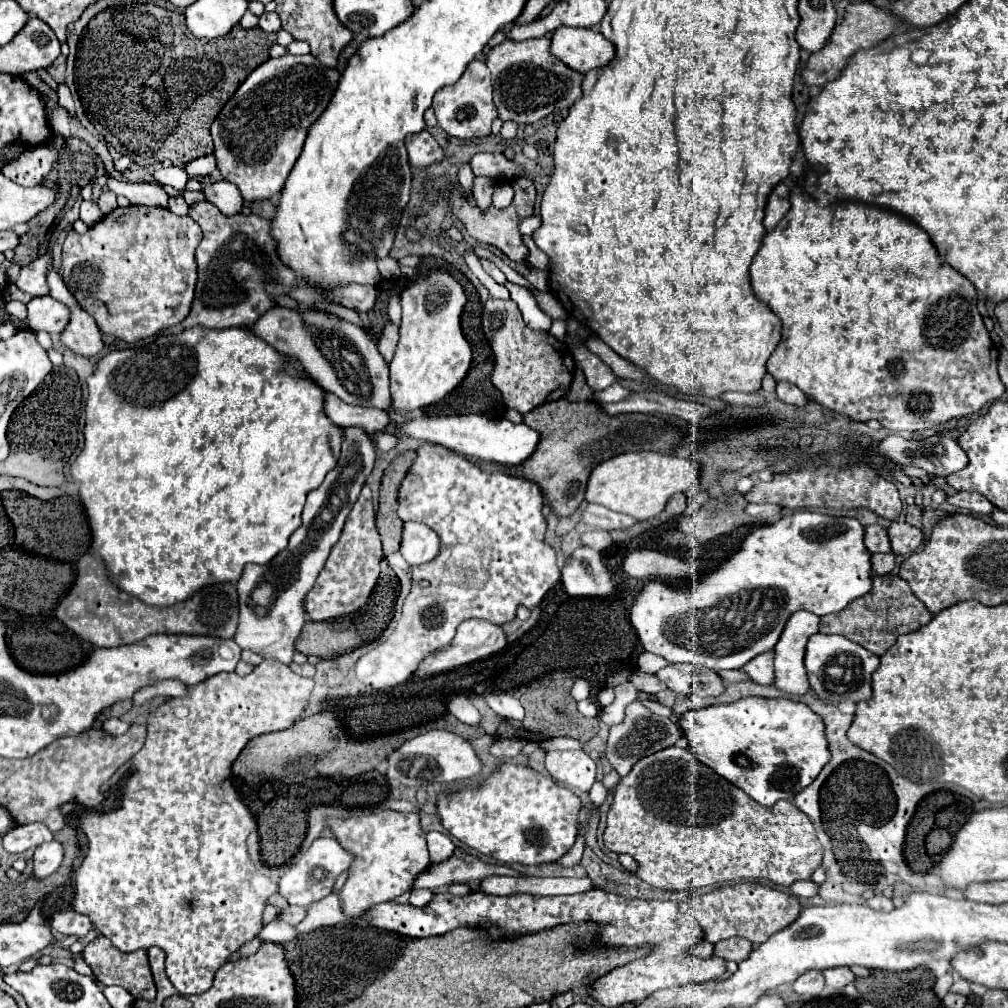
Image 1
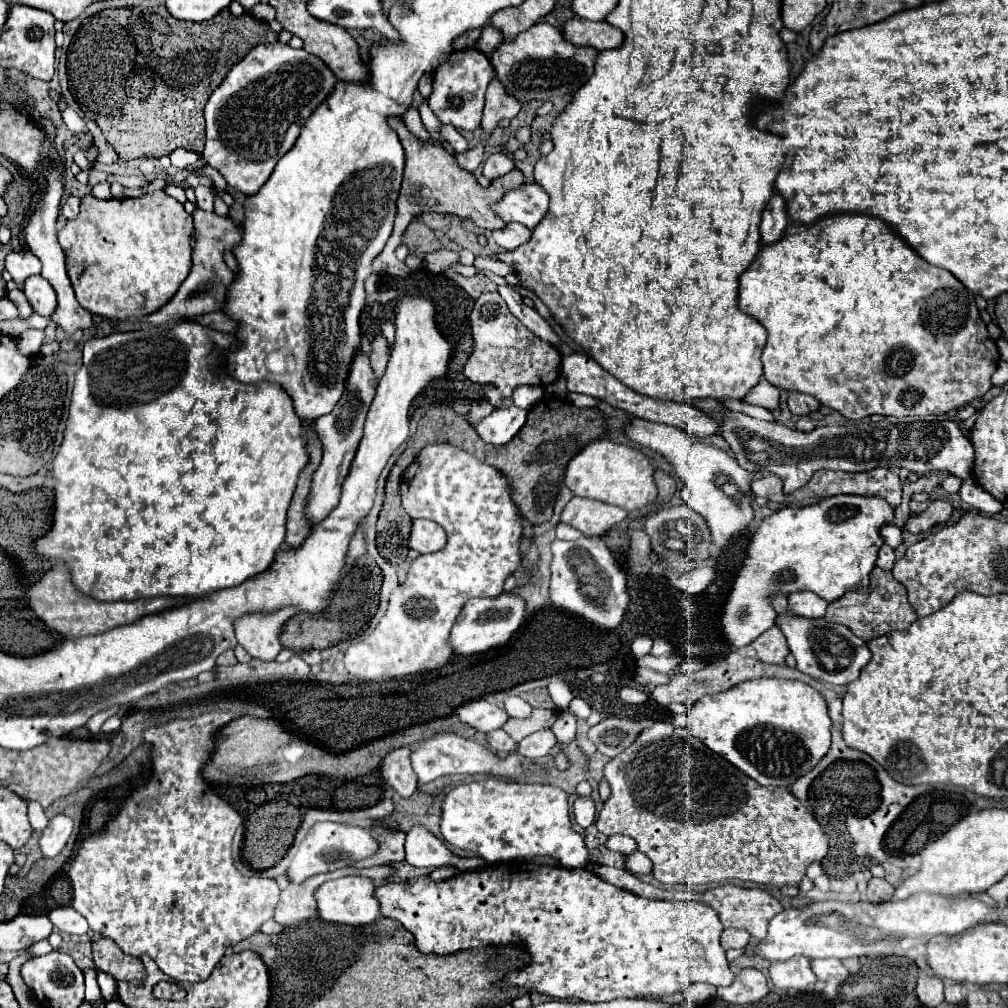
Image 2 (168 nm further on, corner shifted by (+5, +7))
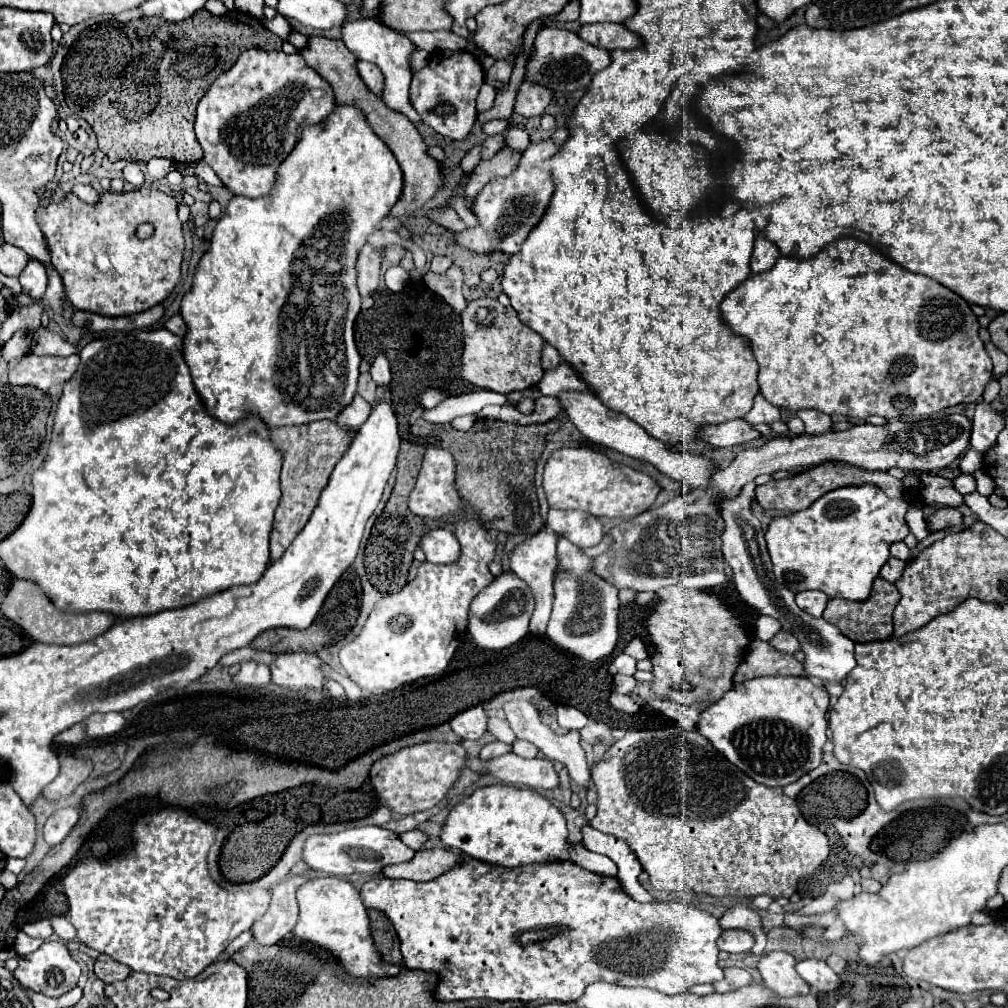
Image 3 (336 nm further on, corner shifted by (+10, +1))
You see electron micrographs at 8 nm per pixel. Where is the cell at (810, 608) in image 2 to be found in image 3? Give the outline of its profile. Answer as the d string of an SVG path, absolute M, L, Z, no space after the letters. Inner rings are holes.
M818 589L802 591L802 593L796 593L796 603L798 603L798 607L804 607L804 611L810 613L812 617L822 617L828 597L826 597L826 593L822 593Z

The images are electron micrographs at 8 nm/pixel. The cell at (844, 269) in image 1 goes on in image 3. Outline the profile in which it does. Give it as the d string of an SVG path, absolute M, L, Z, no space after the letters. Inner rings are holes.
M840 239L832 245L828 245L826 249L822 249L818 255L804 259L804 261L780 257L778 263L770 271L752 275L738 289L734 289L734 293L726 295L726 299L720 305L720 315L722 315L724 323L736 335L748 339L750 349L760 365L760 371L758 371L760 395L778 409L788 409L788 411L816 409L820 413L846 415L850 419L866 419L868 415L882 415L888 421L924 417L924 415L932 415L932 413L942 411L952 405L976 403L978 399L982 399L986 385L992 381L992 361L986 355L984 343L978 337L978 319L972 313L970 305L960 295L956 295L954 291L936 283L934 279L928 279L926 275L916 275L916 273L910 273L910 271L898 267L894 261L886 259L880 251L876 251L874 247L870 247L862 241L856 241L856 239Z

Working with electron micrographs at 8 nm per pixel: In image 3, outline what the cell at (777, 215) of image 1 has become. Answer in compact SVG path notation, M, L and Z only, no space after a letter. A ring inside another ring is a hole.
M758 235L754 251L752 251L752 257L750 257L752 275L772 269L776 259L778 259L778 249L768 239L762 239L762 235Z

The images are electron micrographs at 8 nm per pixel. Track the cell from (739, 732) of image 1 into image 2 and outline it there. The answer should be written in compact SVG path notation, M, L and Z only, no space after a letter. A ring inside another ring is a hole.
M751 679L723 693L705 695L691 707L691 733L719 757L763 787L791 787L795 779L811 771L831 745L831 719L825 699L809 685L787 679Z

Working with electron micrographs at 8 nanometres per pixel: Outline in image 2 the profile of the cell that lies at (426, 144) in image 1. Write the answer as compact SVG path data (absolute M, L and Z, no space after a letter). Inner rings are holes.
M411 107L411 109L403 115L403 123L405 123L405 127L407 127L417 139L421 139L421 141L431 141L431 139L429 139L429 133L427 133L425 127L423 127L423 121L421 121L417 109Z

